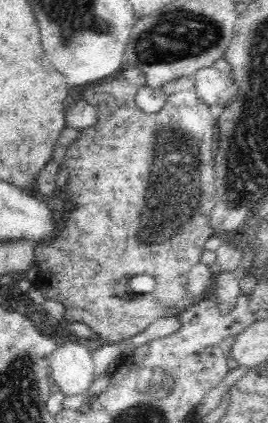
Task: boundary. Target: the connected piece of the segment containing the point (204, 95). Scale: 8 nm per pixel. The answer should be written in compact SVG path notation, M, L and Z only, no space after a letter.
M213 66L203 67L192 79L198 97L209 107L217 104L227 106L236 95L237 87L227 70L221 72Z

